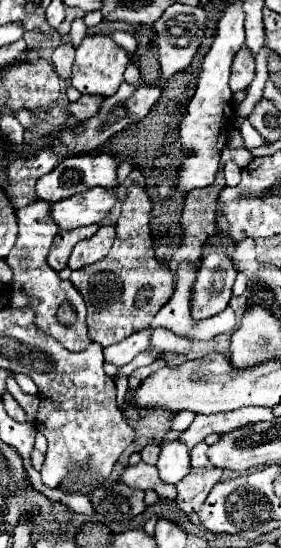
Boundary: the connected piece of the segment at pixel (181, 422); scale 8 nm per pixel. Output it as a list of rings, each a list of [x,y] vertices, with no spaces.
[[[180,411],[172,421],[172,429],[174,431],[186,431],[192,421],[194,421],[194,411]]]

